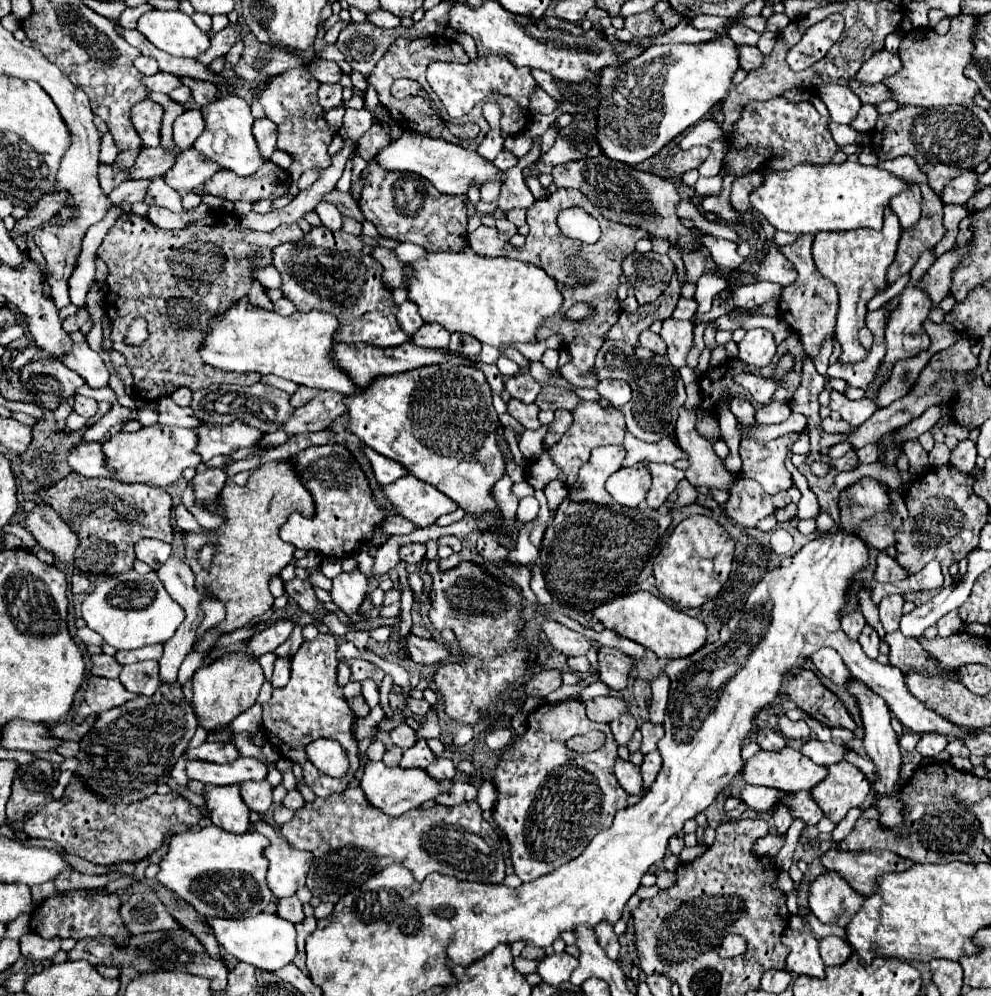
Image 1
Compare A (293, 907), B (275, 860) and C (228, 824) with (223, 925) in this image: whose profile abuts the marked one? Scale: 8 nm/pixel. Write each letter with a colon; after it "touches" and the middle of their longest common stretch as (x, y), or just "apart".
A: touches (283, 917)
B: apart
C: apart

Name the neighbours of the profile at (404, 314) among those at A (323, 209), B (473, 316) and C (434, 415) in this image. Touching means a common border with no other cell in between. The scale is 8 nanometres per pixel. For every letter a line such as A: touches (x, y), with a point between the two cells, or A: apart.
A: apart
B: touches (417, 310)
C: apart

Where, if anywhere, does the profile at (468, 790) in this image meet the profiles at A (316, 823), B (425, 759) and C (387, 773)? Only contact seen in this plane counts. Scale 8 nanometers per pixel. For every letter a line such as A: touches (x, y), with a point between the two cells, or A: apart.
A: touches (456, 804)
B: apart
C: touches (444, 791)

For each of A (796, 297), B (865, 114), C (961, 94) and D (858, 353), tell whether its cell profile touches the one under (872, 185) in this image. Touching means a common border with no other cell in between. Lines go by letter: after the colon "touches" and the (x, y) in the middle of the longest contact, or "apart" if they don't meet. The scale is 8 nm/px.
A: touches (806, 233)
B: apart
C: apart
D: touches (857, 228)

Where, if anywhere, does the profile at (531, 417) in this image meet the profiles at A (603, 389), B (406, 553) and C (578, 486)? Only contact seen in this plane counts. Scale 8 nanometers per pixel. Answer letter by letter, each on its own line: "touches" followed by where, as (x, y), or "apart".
A: apart
B: apart
C: apart

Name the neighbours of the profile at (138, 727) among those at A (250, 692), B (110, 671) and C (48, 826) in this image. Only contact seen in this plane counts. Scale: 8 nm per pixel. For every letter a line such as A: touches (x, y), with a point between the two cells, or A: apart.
A: touches (194, 715)
B: apart
C: touches (106, 800)

